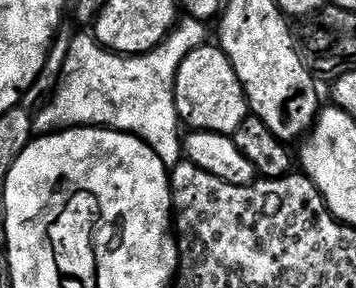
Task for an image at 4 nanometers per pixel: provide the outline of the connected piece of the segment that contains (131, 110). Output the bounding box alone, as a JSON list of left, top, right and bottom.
[33,18,209,169]

